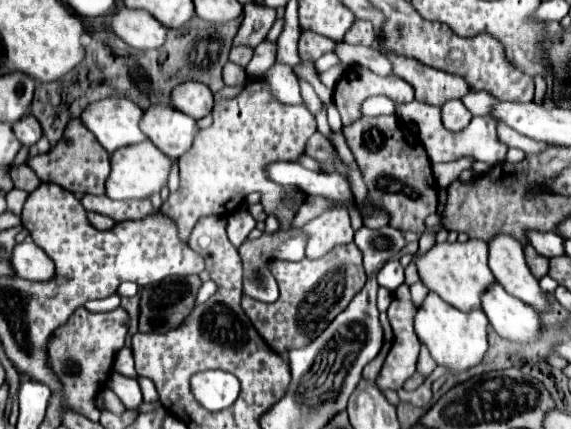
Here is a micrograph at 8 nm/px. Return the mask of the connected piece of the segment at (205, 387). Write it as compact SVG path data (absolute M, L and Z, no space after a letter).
M208 370L194 374L190 384L196 400L212 412L232 406L240 394L238 378L222 370Z

